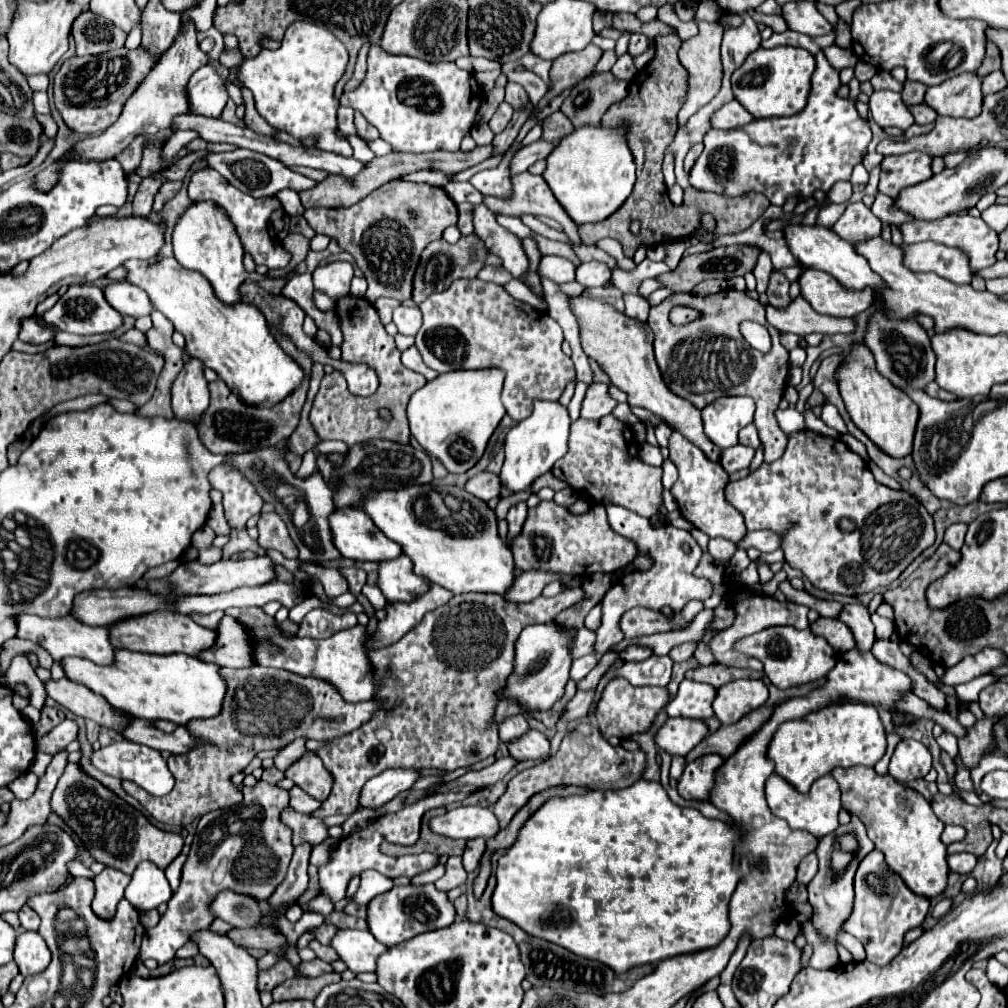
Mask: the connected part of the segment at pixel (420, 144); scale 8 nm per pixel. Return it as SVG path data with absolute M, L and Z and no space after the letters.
M371 44L367 58L367 76L361 88L341 96L343 106L359 110L391 144L393 152L457 152L461 138L469 132L477 108L477 84L473 74L455 66L455 62L431 64L411 56L395 56L379 44Z

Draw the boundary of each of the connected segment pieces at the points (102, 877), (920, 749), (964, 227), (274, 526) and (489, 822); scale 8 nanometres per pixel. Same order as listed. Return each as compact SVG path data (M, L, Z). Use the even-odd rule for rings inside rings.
M105 868L101 874L93 878L95 882L95 900L93 900L93 910L101 918L111 918L115 914L117 902L123 898L123 890L129 884L131 876L115 870L115 868Z
M901 740L889 762L889 774L899 782L923 778L931 770L931 752L917 740Z
M969 214L943 218L939 222L913 220L904 223L899 229L903 234L903 242L907 242L907 244L915 244L915 242L921 242L921 240L933 240L933 242L955 246L955 248L963 250L967 254L967 258L969 258L971 272L977 272L981 268L987 268L987 266L995 264L995 252L997 252L997 246L999 246L997 232L989 232L989 228L985 228L983 220L977 220L977 218L969 216Z
M275 512L261 514L257 528L259 528L257 542L261 548L273 548L279 550L285 558L297 558L297 548L287 532L287 526Z
M457 806L429 820L429 828L447 838L491 838L499 832L499 822L491 808L481 806Z

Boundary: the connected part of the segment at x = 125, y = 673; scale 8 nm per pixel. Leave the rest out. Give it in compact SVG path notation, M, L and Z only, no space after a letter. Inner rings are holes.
M117 650L115 664L111 666L99 666L85 658L63 658L63 668L67 672L67 678L91 688L95 694L105 696L111 706L121 708L131 716L139 716L145 720L169 720L173 724L187 724L195 718L215 718L223 710L223 698L227 694L227 682L219 674L217 664L183 653L157 655Z

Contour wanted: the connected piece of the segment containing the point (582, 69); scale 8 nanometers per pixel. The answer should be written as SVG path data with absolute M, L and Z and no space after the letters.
M589 44L587 48L583 48L583 52L569 52L567 56L555 58L553 66L551 66L551 72L549 72L549 80L551 80L549 90L535 108L545 108L561 92L569 90L579 80L589 76L593 72L595 64L601 58L601 52L603 50L597 48L595 44Z

